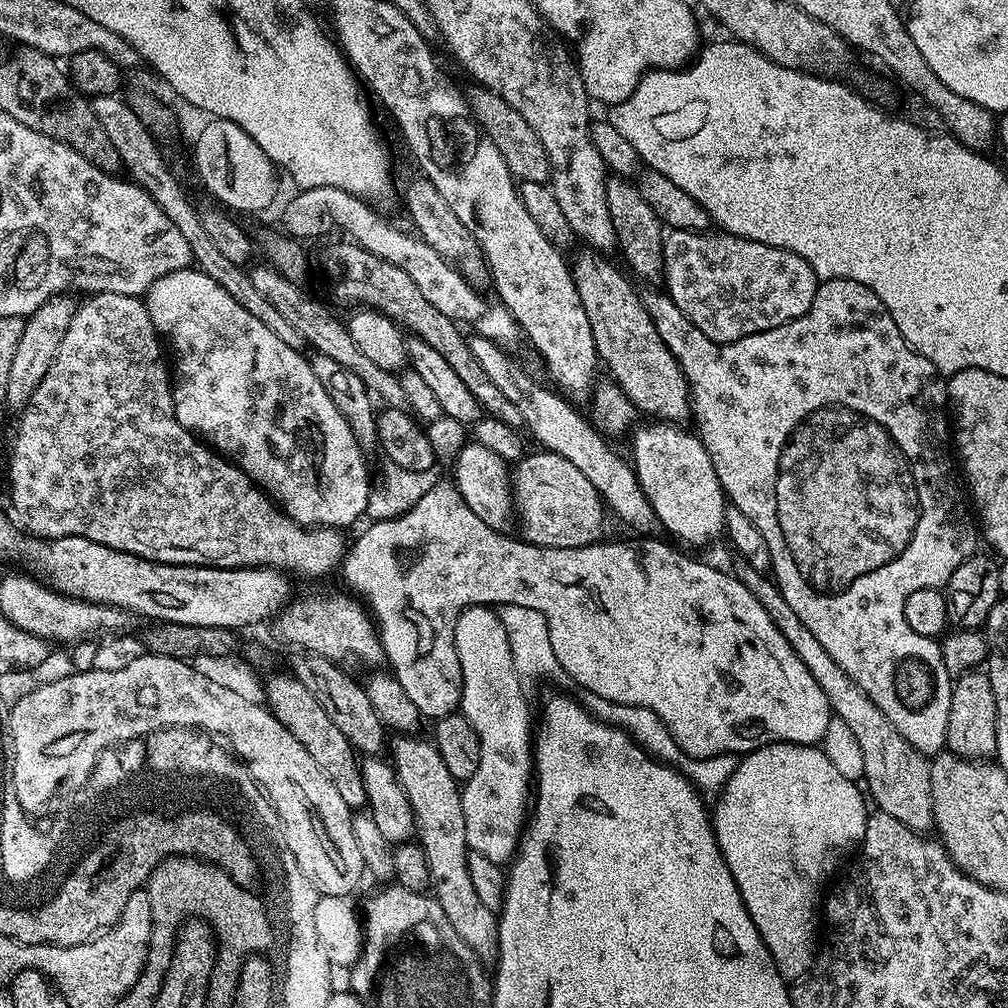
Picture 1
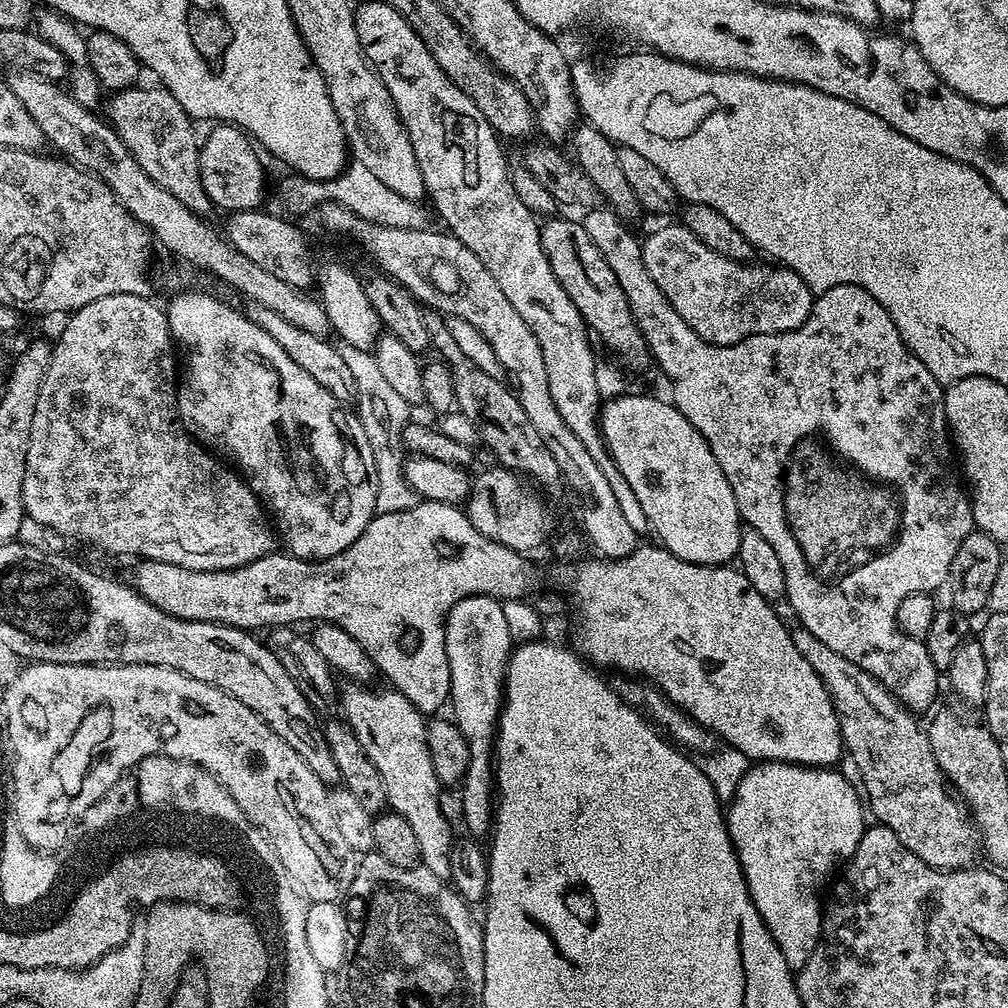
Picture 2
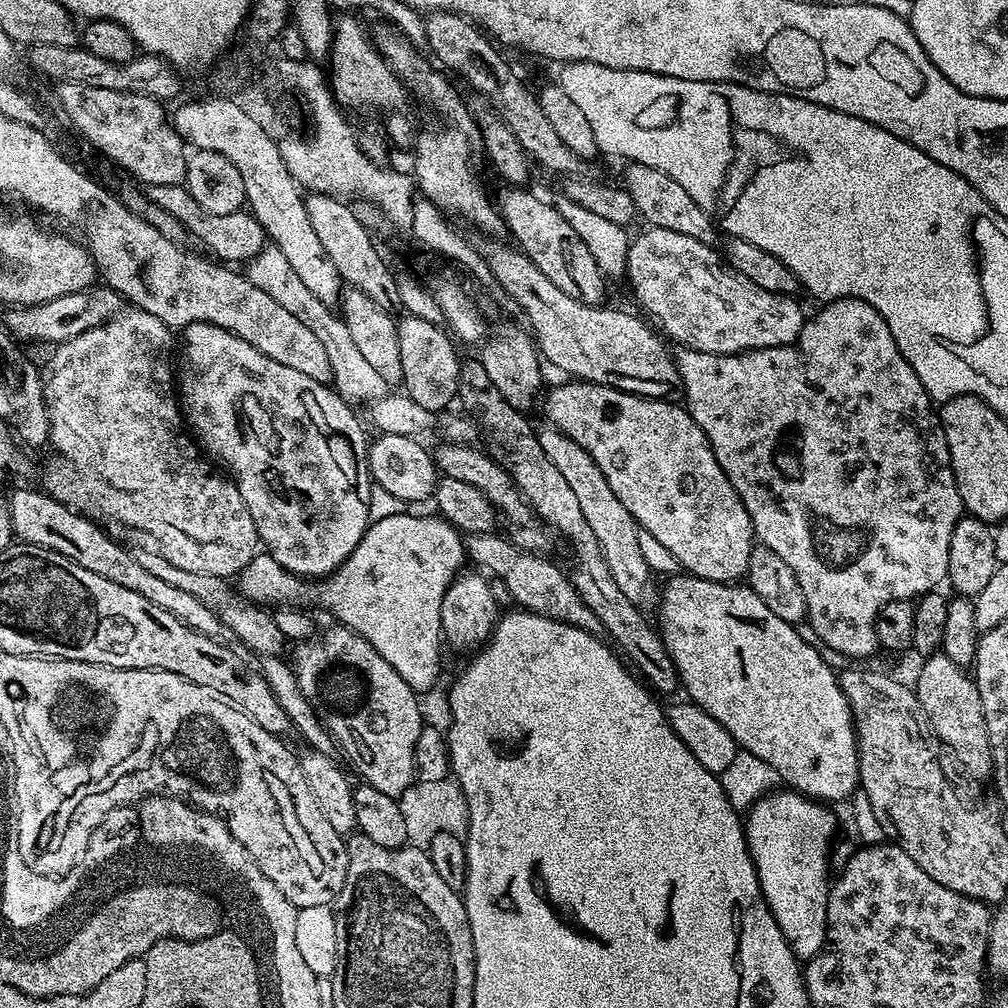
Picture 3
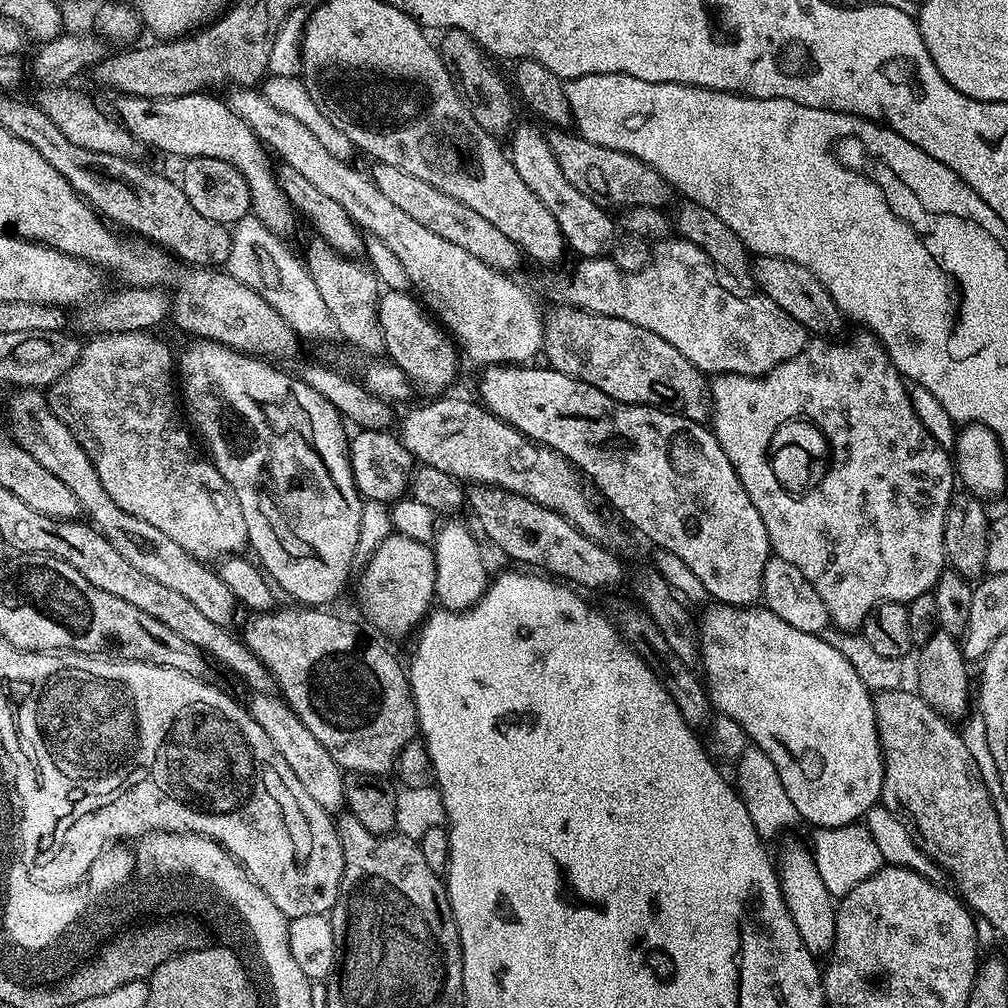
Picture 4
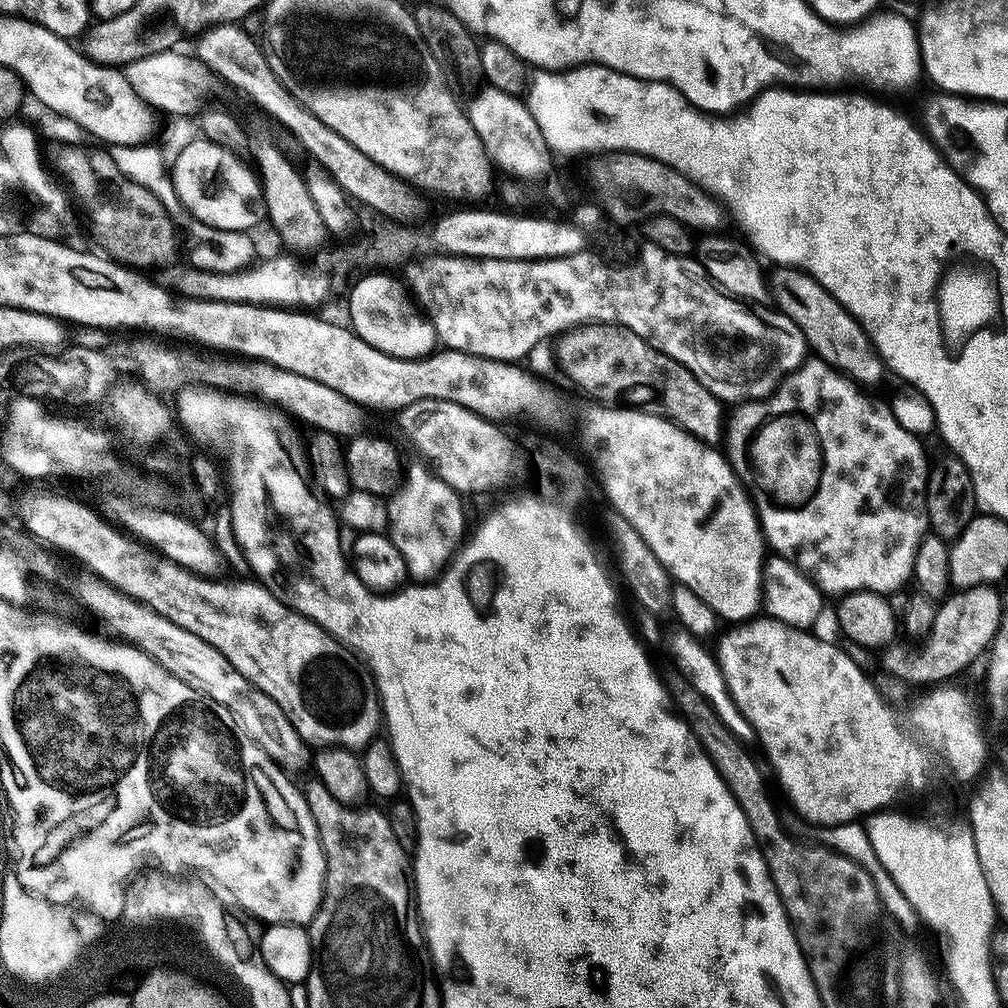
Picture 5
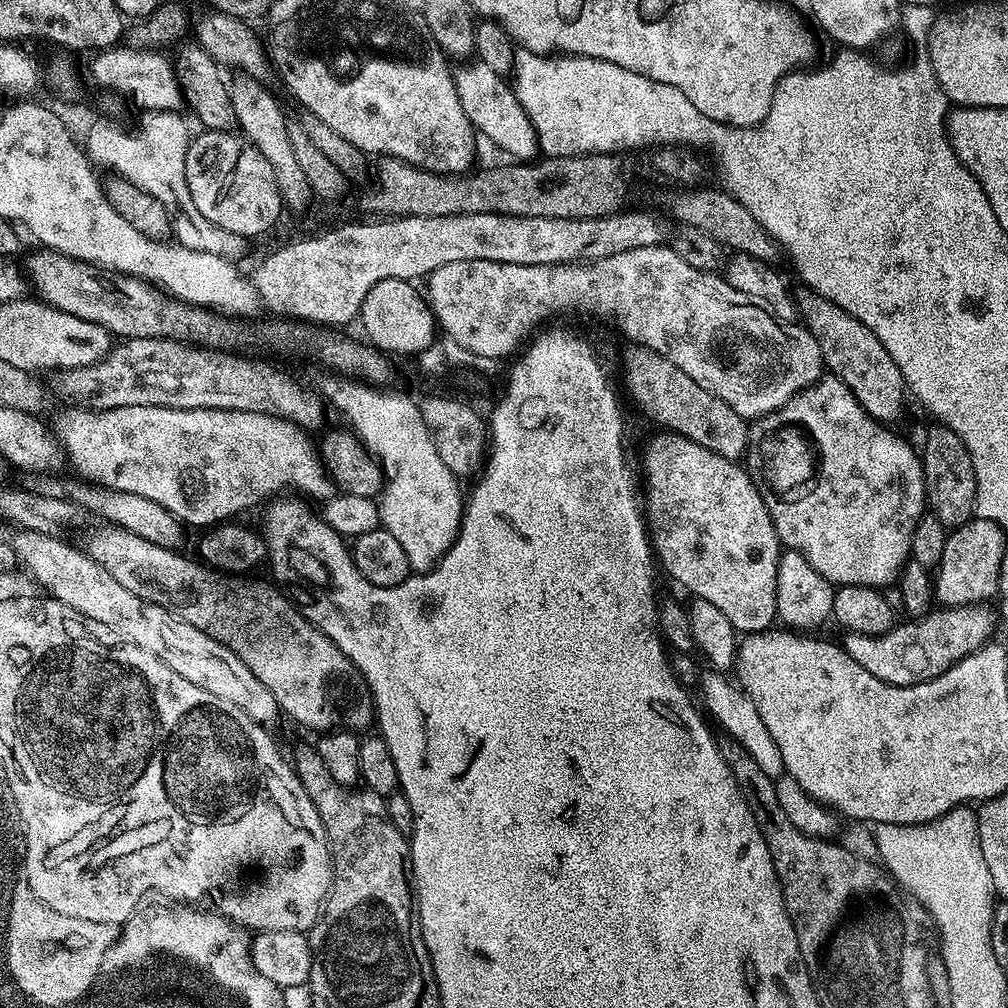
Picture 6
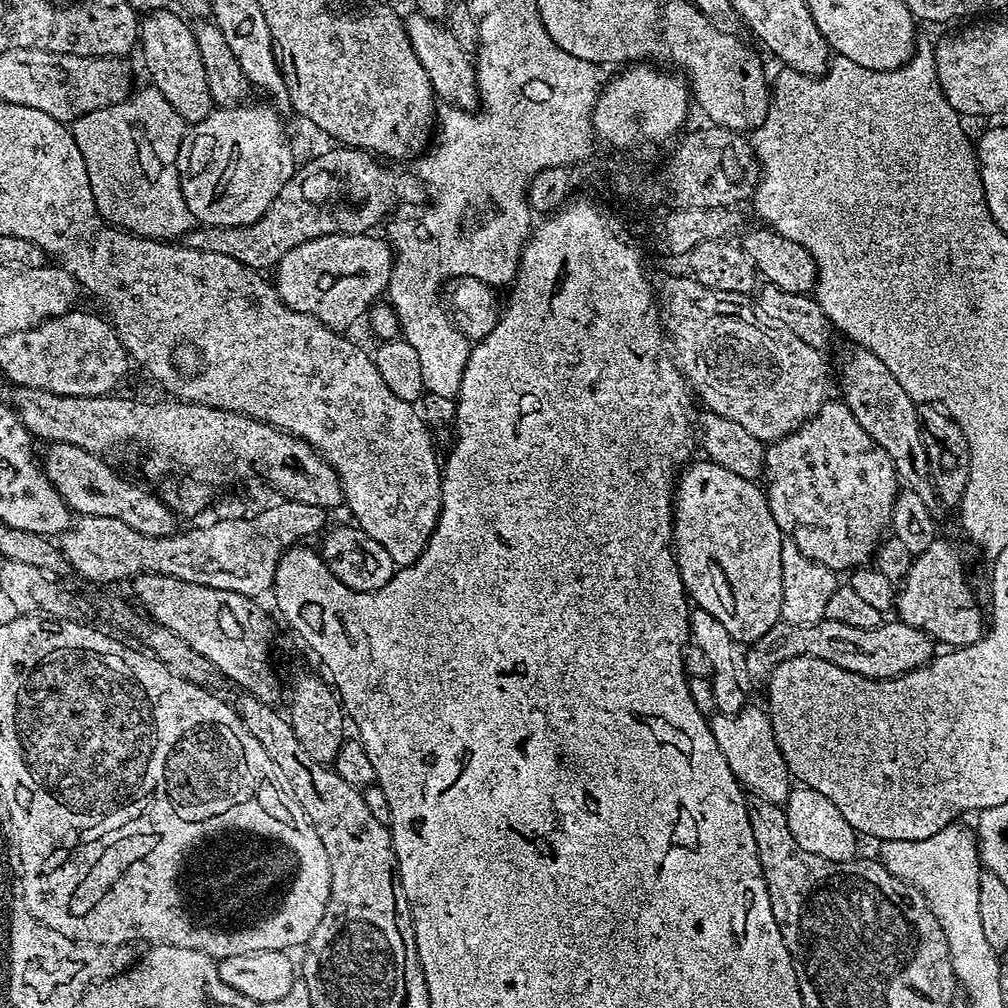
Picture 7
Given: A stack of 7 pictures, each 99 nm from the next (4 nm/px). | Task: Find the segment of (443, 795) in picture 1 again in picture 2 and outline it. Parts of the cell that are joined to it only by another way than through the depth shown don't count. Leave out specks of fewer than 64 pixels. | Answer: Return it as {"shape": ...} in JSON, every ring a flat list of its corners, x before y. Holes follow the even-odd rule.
{"shape":[[348,682,339,689,338,692,338,704,339,707,344,707,344,713,342,713,343,719,350,725,352,728,353,734,358,738,358,742,362,744,362,750,366,750,366,758,368,761,375,766,378,770,378,774,382,778,384,783,384,789,388,795,387,807,391,811,402,814,402,818,406,818,406,822,410,822,410,827,414,829,414,835,418,837,418,850,420,851,420,864,423,867,430,869,434,874,448,878,451,874,450,866,450,856,452,843,454,841,454,834,452,834,452,828,448,825,448,820,444,817,444,812,440,809,440,791,442,791,442,785,438,774,434,772,434,762,430,762,430,750,426,746,426,734,428,733,428,726,426,723,425,713,418,711,410,701,405,698,402,693,397,692,395,688,391,686,383,686,384,688,368,688,372,686,365,686,360,682]]}

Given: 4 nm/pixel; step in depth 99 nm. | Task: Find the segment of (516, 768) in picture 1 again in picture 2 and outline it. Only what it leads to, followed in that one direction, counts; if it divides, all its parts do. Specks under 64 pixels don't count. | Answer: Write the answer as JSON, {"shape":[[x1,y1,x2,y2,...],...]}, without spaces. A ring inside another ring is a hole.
{"shape":[[492,596,462,598,446,618,444,641,450,662,450,716,468,740,470,750,470,766,459,789,460,808,464,811,465,826,473,833,468,832,476,838,487,837,494,824,494,741,508,664,514,651,503,603]]}

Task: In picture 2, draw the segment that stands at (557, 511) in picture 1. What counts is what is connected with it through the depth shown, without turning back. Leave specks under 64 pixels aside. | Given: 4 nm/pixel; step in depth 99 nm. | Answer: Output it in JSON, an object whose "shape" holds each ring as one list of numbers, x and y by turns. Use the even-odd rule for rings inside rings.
{"shape":[[492,466,492,469,484,471,471,481,464,506,468,520,480,534,491,541,516,552,532,553,549,535,549,538,553,535,554,522,545,504,527,486,530,487,517,473]]}

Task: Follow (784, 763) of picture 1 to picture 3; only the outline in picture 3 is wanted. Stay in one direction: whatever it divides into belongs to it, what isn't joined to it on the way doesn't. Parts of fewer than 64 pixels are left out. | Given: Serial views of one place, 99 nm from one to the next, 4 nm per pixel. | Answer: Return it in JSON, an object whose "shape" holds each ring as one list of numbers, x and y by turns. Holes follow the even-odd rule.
{"shape":[[772,790,767,795,763,795,754,805,748,808,746,819,743,821,744,837,748,839,748,849,752,855,752,861,758,874,758,882,762,886,762,894,770,906,770,914,774,914,774,922,778,922,778,930,786,934,786,942,790,942,790,950,794,950,796,959,801,962,807,962,821,952,826,947,828,939,828,927,826,926,826,906,828,905,828,890,830,887,830,876,828,880,828,864,830,865,830,849,833,847,834,839,832,835,836,832,836,816,831,812,827,803,819,800,811,800,809,796,803,796,801,792,791,790]]}

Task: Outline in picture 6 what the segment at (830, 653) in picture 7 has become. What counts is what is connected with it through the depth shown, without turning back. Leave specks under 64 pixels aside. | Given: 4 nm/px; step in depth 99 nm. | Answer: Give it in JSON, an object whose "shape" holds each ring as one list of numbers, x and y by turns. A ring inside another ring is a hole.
{"shape":[[980,602,959,604,957,608,941,607,941,612,929,611,928,615,912,624,897,623,885,636,866,636,849,632,842,640,842,647,862,670,874,674,884,684,905,688,938,678,950,666,977,652,989,643,992,632,992,612]]}

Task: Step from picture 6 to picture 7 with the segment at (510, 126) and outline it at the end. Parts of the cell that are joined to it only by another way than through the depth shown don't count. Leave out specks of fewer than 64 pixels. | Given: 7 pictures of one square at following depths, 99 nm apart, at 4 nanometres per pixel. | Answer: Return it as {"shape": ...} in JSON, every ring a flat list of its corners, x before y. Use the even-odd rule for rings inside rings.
{"shape":[[413,11,412,17,407,17,406,27,410,44,422,68,426,70,432,89,436,91,441,101,449,100,449,105,460,110,472,110,480,100,480,88,476,85,476,66,473,57,458,44,448,26,439,20,426,18,421,12]]}

